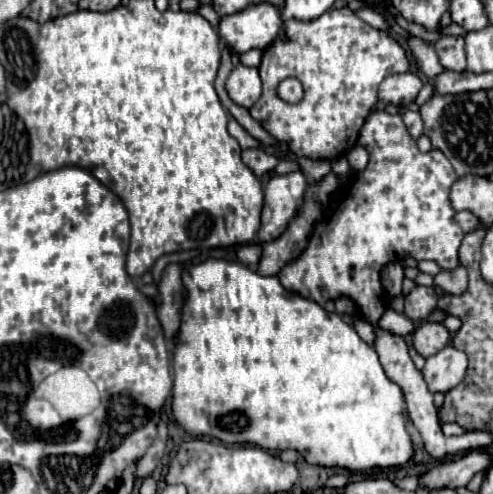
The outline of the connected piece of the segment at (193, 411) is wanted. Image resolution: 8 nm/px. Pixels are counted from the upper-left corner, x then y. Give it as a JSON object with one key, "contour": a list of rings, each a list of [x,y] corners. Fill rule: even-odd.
{"contour":[[[208,259],[198,265],[188,265],[184,267],[182,279],[188,289],[188,301],[182,311],[182,325],[180,325],[180,333],[178,333],[178,341],[174,349],[174,361],[172,361],[172,369],[174,369],[172,415],[188,433],[214,437],[228,445],[252,443],[252,445],[258,445],[262,449],[272,449],[272,451],[294,449],[312,465],[342,467],[350,471],[404,465],[406,461],[414,457],[412,437],[408,433],[406,401],[404,401],[402,389],[386,377],[374,347],[362,341],[360,335],[354,331],[354,327],[344,323],[338,313],[326,313],[318,303],[312,303],[310,299],[300,299],[300,295],[292,295],[280,285],[278,277],[262,277],[240,263],[228,263],[222,259]]]}

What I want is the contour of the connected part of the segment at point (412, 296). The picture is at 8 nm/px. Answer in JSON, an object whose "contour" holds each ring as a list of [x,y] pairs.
{"contour":[[[416,285],[416,287],[406,295],[404,315],[408,315],[408,317],[414,319],[414,321],[422,321],[422,319],[426,319],[426,317],[434,311],[436,301],[438,301],[438,295],[434,293],[434,289]]]}

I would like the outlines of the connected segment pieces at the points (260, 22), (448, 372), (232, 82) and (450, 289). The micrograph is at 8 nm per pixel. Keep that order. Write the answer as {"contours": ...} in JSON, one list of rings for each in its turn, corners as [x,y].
{"contours":[[[[270,3],[248,5],[244,11],[220,17],[218,35],[234,53],[266,49],[282,29],[280,9]]],[[[446,345],[436,355],[426,359],[422,375],[424,375],[430,391],[446,393],[452,387],[456,387],[460,383],[460,379],[464,379],[466,365],[468,365],[466,355],[458,349],[454,349],[452,345]]],[[[236,65],[226,81],[226,91],[234,103],[250,109],[262,91],[258,69],[246,67],[246,65]]],[[[458,265],[458,267],[452,269],[452,271],[440,271],[440,273],[434,277],[434,285],[440,287],[442,291],[446,291],[446,293],[460,295],[460,293],[464,293],[466,287],[468,287],[466,269],[464,269],[462,265]]]]}

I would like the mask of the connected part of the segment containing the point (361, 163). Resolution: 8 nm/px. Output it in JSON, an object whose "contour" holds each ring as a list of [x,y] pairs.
{"contour":[[[356,145],[348,153],[348,161],[352,165],[352,175],[358,173],[358,171],[364,171],[364,167],[368,165],[368,151],[362,145]]]}

